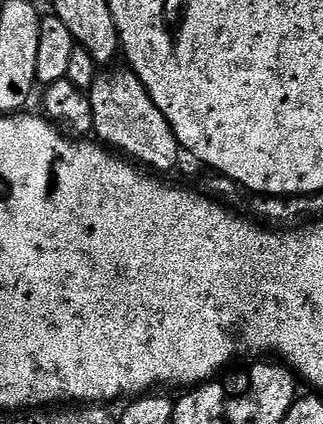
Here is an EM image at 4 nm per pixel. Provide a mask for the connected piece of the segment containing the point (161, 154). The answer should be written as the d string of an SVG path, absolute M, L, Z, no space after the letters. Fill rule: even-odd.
M121 66L117 72L108 71L112 70L101 71L91 88L87 89L88 101L92 107L92 131L95 139L153 173L168 174L164 172L174 171L176 163L179 162L180 156L182 157L182 149L170 122L162 114L162 110L154 106L154 98L150 98L146 86L136 77L135 72L124 66Z

